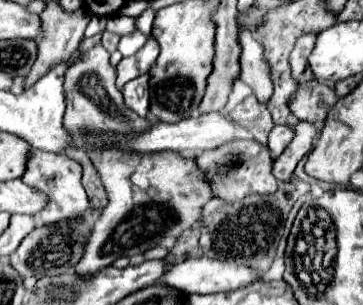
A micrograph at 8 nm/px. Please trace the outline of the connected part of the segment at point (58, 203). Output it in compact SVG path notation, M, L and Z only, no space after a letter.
M30 148L28 152L28 162L26 162L26 172L24 172L24 182L30 186L40 186L48 194L48 206L40 212L44 224L56 224L56 222L66 222L66 220L80 220L88 212L88 196L80 184L82 178L82 166L74 160L70 160L64 154L48 154L44 150Z

